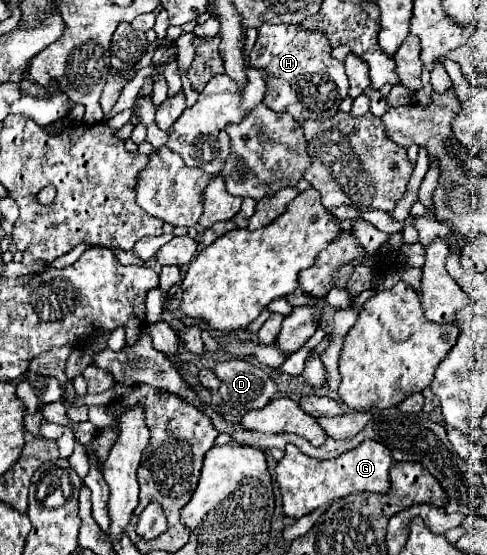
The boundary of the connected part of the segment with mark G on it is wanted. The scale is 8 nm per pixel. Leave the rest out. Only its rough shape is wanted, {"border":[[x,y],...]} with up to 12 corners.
{"border":[[375,440],[333,460],[287,444],[275,468],[285,516],[385,494],[393,458]]}

